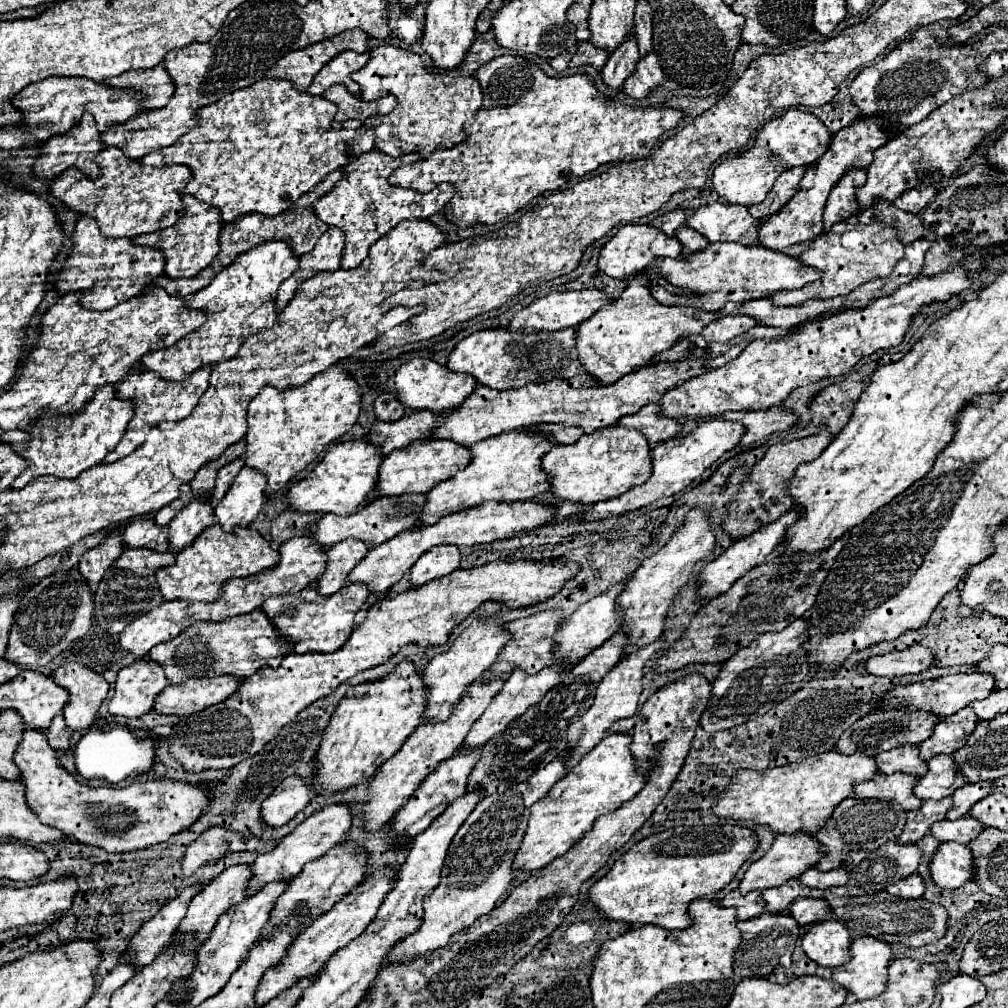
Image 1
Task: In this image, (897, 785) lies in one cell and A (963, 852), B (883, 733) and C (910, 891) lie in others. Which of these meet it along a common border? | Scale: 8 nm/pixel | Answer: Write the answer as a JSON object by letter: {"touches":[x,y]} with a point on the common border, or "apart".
{"A":"apart","B":"apart","C":"apart"}

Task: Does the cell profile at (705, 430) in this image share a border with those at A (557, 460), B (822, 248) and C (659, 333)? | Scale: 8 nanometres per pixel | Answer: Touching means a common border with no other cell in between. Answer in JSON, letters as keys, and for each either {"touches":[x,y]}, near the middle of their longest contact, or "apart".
{"A":{"touches":[634,485]},"B":"apart","C":"apart"}

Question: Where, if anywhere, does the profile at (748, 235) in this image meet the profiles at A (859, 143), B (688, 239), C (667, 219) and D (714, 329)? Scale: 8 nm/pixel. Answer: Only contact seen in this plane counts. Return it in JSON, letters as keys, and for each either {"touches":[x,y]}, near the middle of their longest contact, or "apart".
{"A":{"touches":[758,232]},"B":{"touches":[699,233]},"C":{"touches":[689,216]},"D":"apart"}

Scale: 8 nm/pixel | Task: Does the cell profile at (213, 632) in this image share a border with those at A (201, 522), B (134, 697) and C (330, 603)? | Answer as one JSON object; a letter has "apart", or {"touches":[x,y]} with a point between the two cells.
{"A":"apart","B":{"touches":[161,667]},"C":{"touches":[277,629]}}

